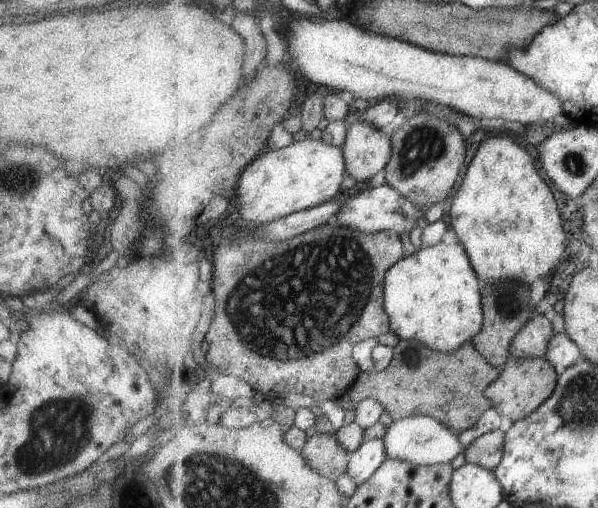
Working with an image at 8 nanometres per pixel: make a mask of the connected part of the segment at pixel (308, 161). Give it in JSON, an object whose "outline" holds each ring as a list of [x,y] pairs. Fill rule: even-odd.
{"outline":[[[307,136],[301,142],[260,154],[243,172],[237,196],[229,205],[238,208],[243,221],[248,225],[269,224],[331,201],[341,192],[341,182],[345,176],[347,158],[343,148],[331,146],[321,137],[315,140]]]}

